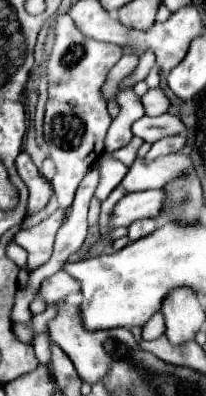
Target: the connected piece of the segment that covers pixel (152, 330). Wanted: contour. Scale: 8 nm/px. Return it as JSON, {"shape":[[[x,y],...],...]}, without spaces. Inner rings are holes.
{"shape":[[[158,311],[156,315],[150,317],[150,321],[142,327],[142,339],[156,339],[164,333],[164,317]]]}

